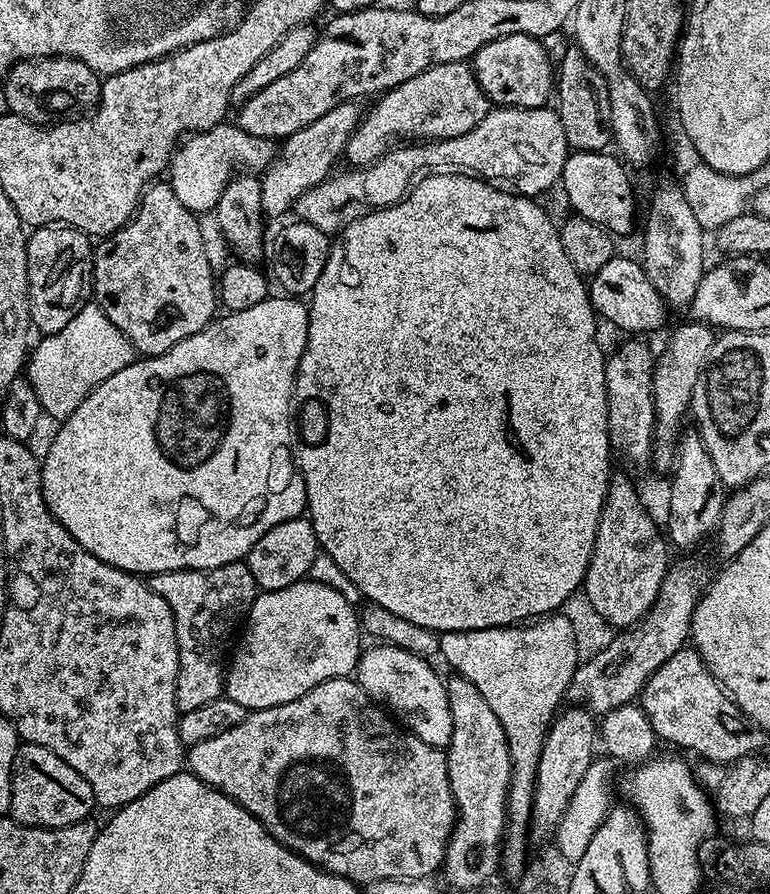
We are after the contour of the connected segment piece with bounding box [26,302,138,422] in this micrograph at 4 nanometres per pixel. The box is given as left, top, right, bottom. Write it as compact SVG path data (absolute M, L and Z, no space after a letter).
M84 302L62 330L47 333L37 344L35 341L26 365L26 378L34 386L34 394L38 394L41 413L63 422L110 374L118 374L137 356L128 336L106 318L99 304Z

